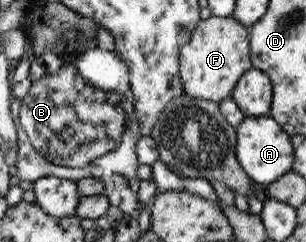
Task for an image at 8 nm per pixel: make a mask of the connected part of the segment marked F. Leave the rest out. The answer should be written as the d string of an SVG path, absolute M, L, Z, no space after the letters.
M232 16L201 20L190 41L180 48L179 76L184 94L217 103L230 98L238 80L253 68L249 46L249 29Z

